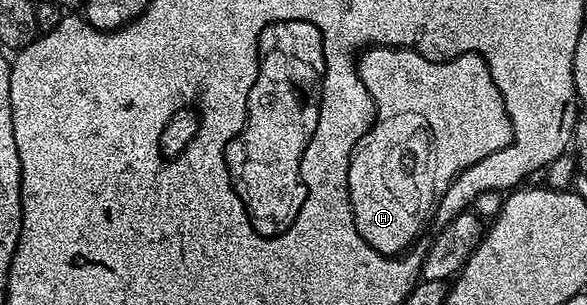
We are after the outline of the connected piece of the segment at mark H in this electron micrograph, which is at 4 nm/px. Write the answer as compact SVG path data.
M369 46L359 53L356 73L376 103L376 121L354 146L348 171L348 193L358 234L383 256L398 256L417 243L428 219L436 216L442 194L462 170L490 158L512 143L512 123L506 102L490 74L488 64L476 52L453 60L428 60L412 48Z

